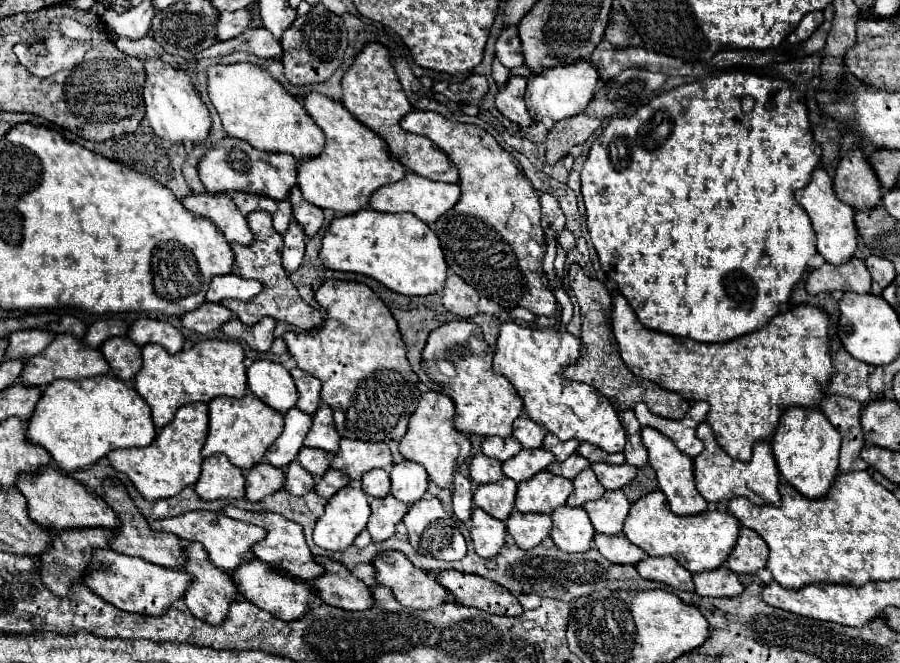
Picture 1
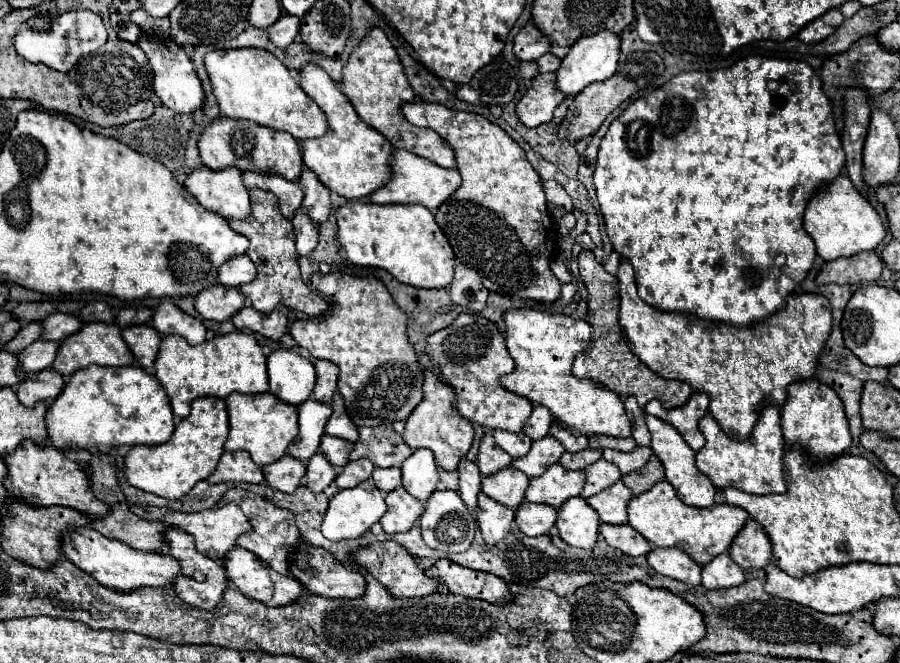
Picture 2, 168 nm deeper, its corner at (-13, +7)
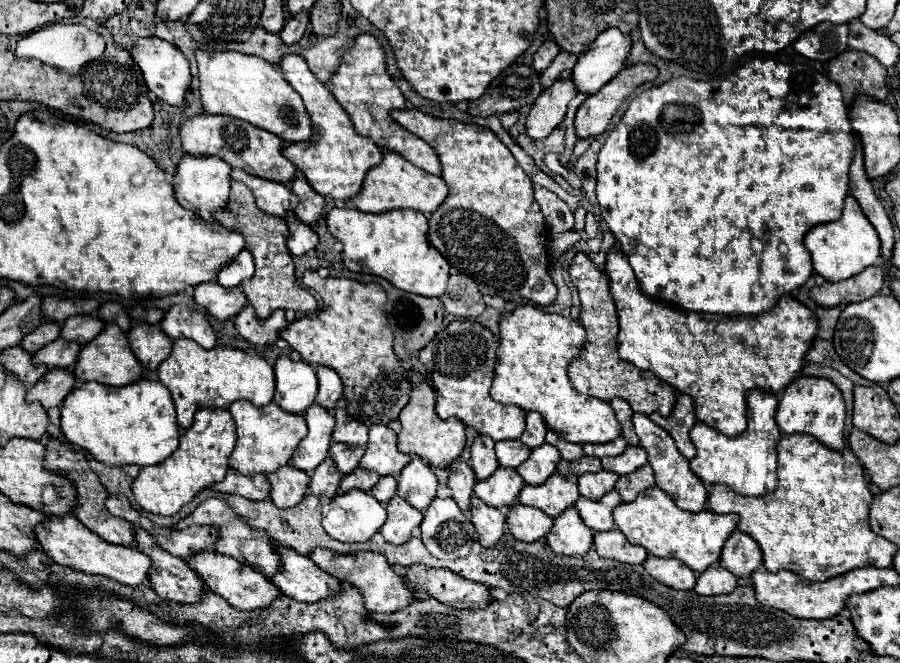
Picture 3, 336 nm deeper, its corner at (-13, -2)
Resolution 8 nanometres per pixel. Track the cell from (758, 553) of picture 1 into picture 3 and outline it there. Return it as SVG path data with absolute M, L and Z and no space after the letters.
M734 530L722 548L720 564L738 578L750 576L762 566L762 550L746 532Z

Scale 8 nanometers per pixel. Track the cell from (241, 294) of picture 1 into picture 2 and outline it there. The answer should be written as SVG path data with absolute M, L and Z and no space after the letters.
M236 255L228 259L218 271L218 281L226 287L240 287L256 277L256 267L248 255Z

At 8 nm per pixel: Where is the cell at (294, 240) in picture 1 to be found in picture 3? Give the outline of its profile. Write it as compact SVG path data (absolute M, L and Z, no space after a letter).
M288 212L286 216L286 224L288 224L288 250L292 252L292 256L304 256L308 254L310 250L316 248L318 244L318 236L316 232L298 220L298 216L294 212Z

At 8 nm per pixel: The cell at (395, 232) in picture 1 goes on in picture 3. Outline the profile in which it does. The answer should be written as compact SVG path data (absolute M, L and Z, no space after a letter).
M334 208L326 216L328 230L334 238L344 244L344 266L352 272L374 274L386 278L390 284L404 292L414 292L420 296L442 296L446 292L446 282L450 278L450 264L440 256L436 248L432 248L428 240L428 220L424 214L416 210L390 210L382 214L364 214L356 208Z

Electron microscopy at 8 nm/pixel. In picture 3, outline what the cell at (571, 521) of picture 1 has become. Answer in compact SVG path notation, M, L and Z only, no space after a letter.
M572 506L564 510L558 518L554 518L554 526L546 536L546 542L556 554L580 556L592 548L594 532L584 524L580 514Z

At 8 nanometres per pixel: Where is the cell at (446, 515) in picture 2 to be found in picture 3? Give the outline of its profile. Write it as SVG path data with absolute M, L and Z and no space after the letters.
M434 498L420 524L422 542L436 558L458 560L470 554L474 542L474 524L452 498Z

